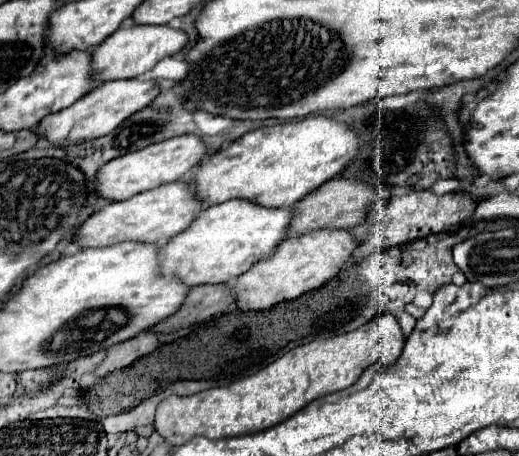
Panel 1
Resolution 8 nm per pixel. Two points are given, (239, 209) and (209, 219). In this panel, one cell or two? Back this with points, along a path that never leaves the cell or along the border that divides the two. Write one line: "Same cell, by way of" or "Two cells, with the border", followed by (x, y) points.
Same cell, by way of (210, 218)

